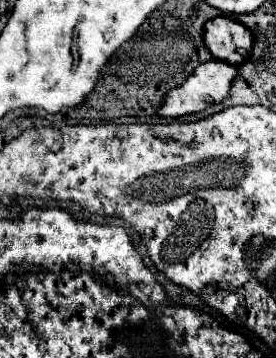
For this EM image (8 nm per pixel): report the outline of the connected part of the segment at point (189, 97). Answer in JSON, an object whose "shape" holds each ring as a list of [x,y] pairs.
{"shape":[[[211,60],[195,68],[191,78],[171,94],[165,96],[163,110],[159,110],[161,116],[179,118],[185,114],[201,112],[211,104],[219,104],[225,98],[229,98],[231,86],[235,78],[239,76],[237,66],[227,64],[223,60]]]}

